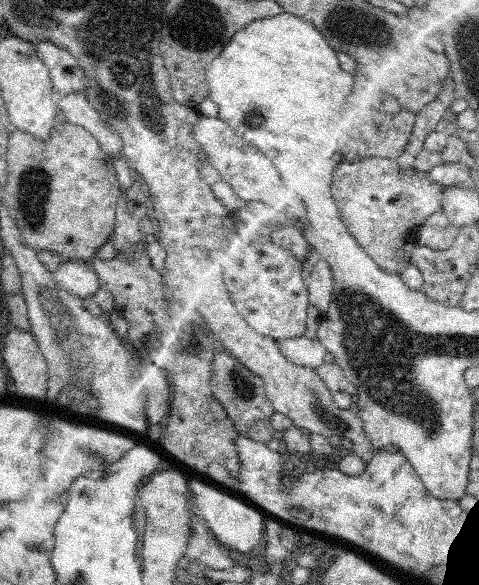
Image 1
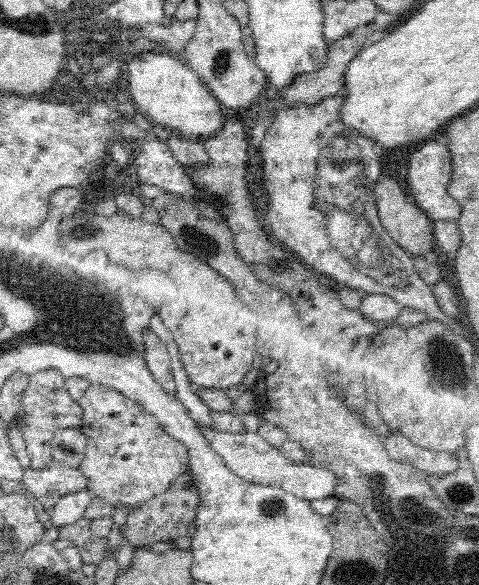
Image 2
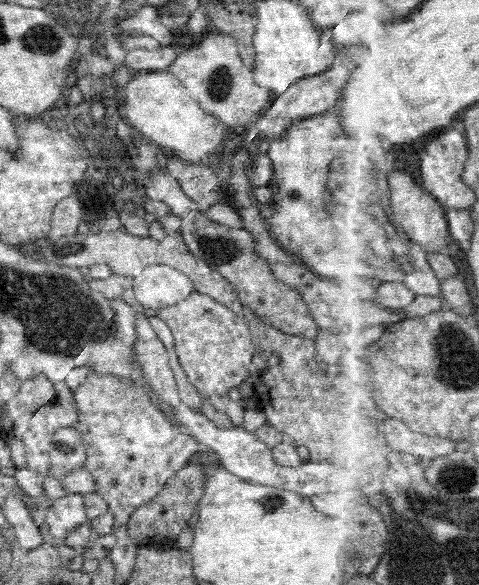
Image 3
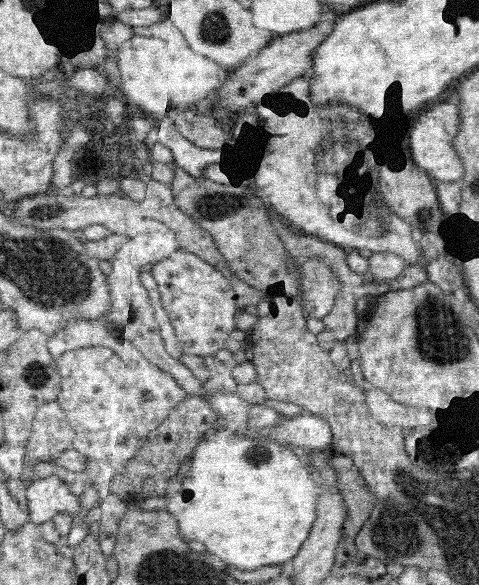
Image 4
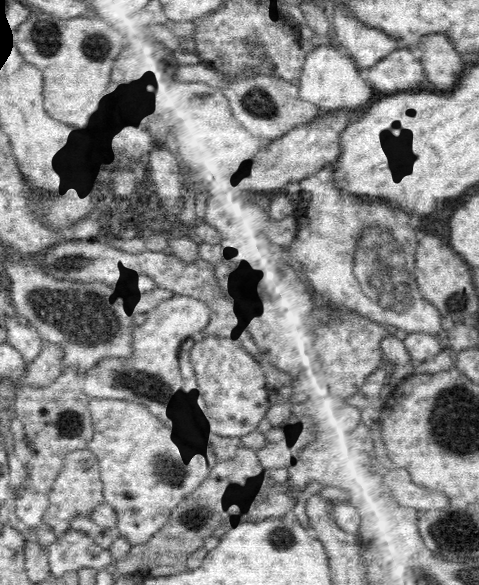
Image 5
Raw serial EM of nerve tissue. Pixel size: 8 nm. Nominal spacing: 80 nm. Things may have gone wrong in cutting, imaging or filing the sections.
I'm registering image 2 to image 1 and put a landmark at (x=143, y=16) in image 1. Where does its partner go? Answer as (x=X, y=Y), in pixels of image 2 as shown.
(x=409, y=569)

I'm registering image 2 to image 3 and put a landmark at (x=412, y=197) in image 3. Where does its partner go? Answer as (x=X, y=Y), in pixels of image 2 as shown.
(x=402, y=209)

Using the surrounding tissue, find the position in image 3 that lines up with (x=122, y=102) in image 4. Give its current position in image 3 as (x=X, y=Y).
(x=128, y=141)

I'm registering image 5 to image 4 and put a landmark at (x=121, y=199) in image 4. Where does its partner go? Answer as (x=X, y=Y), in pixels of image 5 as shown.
(x=164, y=254)

